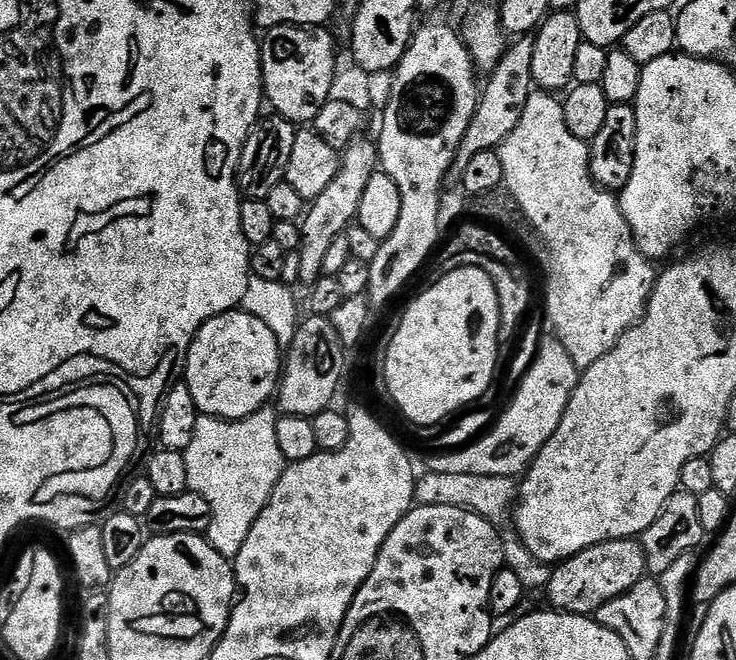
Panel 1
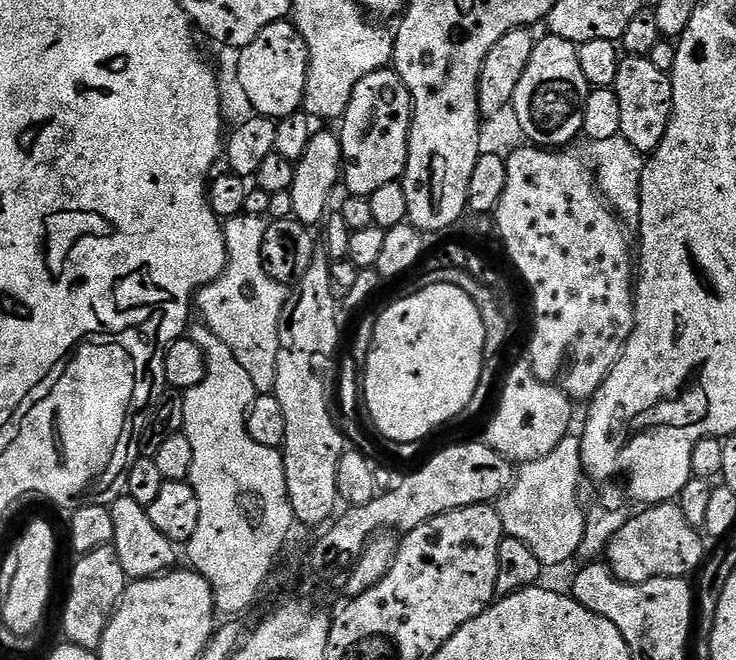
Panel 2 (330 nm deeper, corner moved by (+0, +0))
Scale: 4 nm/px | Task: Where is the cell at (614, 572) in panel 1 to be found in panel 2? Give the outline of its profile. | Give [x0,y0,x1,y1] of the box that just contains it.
[606,502,706,584]

